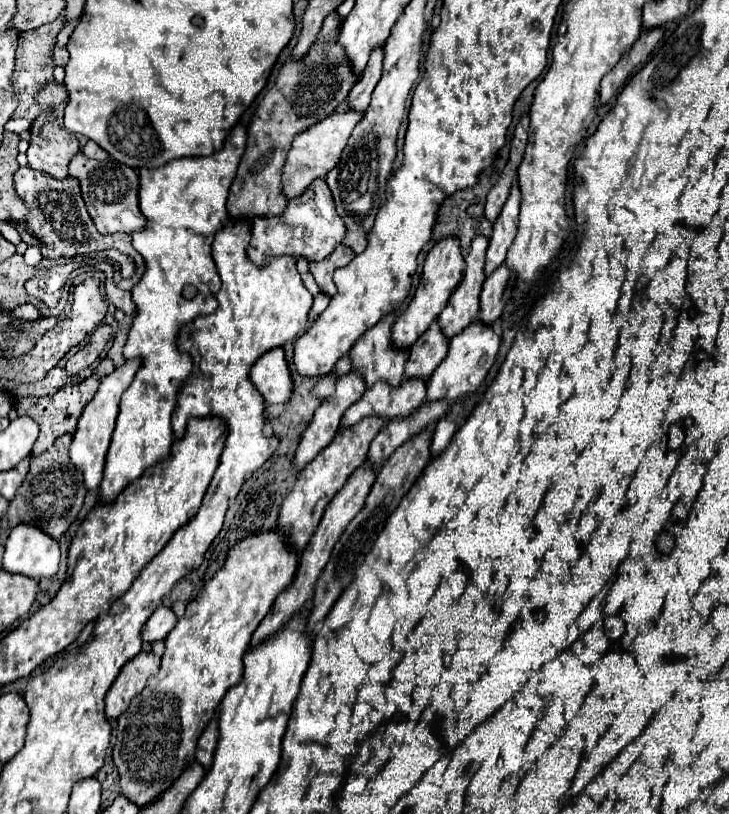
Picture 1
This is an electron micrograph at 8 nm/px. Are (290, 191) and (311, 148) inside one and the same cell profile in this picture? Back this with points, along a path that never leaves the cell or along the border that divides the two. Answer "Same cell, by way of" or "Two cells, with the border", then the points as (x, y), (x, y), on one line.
Same cell, by way of (300, 169)

